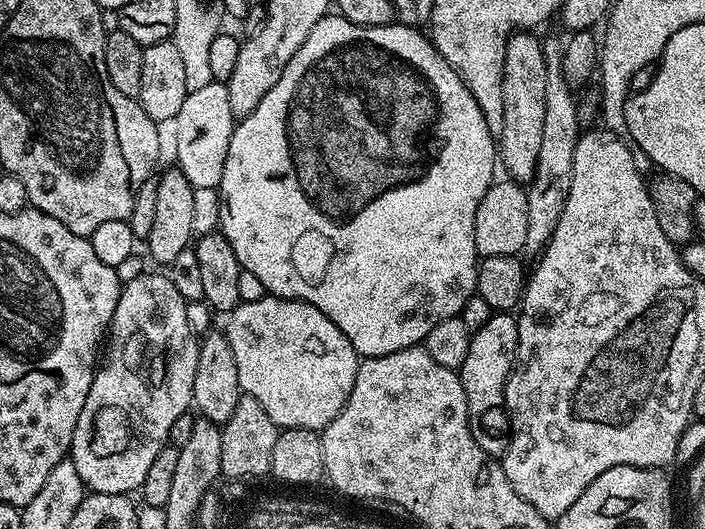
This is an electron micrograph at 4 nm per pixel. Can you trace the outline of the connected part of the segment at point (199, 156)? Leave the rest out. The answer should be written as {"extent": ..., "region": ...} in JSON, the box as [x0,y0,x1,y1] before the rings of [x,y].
{"extent":[172,81,236,191],"region":[[[212,81],[199,90],[189,92],[186,101],[172,121],[176,136],[177,165],[197,191],[217,189],[225,170],[226,153],[236,125],[230,110],[230,96],[223,81]]]}

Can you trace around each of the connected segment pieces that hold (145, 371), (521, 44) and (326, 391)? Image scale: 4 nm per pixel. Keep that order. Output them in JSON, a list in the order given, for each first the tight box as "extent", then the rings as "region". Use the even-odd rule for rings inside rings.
[{"extent":[70,272,200,494],"region":[[[148,272],[145,276],[136,276],[132,281],[125,283],[120,290],[118,306],[114,310],[112,326],[106,336],[106,352],[108,348],[108,361],[101,363],[96,369],[96,375],[92,378],[90,394],[86,394],[86,406],[82,406],[82,414],[78,414],[78,426],[74,430],[72,439],[72,451],[70,458],[82,478],[85,489],[92,492],[101,492],[102,494],[132,494],[132,491],[143,489],[147,482],[147,475],[150,474],[150,466],[154,463],[154,458],[165,448],[168,443],[170,426],[173,425],[182,413],[189,411],[193,407],[192,391],[194,390],[194,370],[198,370],[198,350],[200,345],[197,337],[190,328],[190,323],[186,320],[186,302],[174,290],[167,274],[160,276],[156,272]]]},{"extent":[498,30,546,182],"region":[[[521,30],[512,33],[508,39],[508,44],[504,47],[504,66],[502,68],[502,130],[498,133],[498,160],[509,177],[517,182],[527,182],[532,179],[534,170],[538,166],[538,150],[542,142],[542,126],[544,124],[544,115],[546,115],[546,58],[542,47],[541,37],[536,37],[537,33],[532,30]]]},{"extent":[226,294,360,430],"region":[[[265,294],[258,302],[241,302],[233,312],[227,313],[226,320],[228,320],[226,335],[230,342],[230,350],[234,350],[234,362],[238,362],[238,382],[241,393],[250,398],[258,398],[262,410],[266,410],[266,414],[270,414],[270,418],[276,423],[277,428],[281,430],[286,428],[322,430],[340,413],[342,406],[346,406],[346,398],[350,398],[354,378],[360,369],[360,360],[356,355],[354,346],[346,338],[346,334],[342,334],[342,330],[338,330],[338,326],[334,326],[334,322],[330,322],[330,318],[326,318],[326,314],[322,314],[322,310],[318,310],[313,304],[307,304],[301,300],[282,300],[279,296]]]}]

